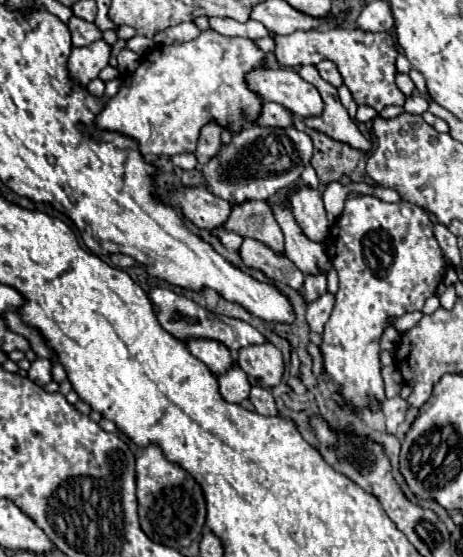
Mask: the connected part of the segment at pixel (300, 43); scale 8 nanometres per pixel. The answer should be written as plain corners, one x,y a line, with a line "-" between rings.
312,29
292,35
276,35
276,59
282,65
316,65
324,59
336,63
344,85
350,89
358,105
368,105
380,113
389,105
403,106
406,96
396,87
396,57
398,49
390,33
364,33
362,29

